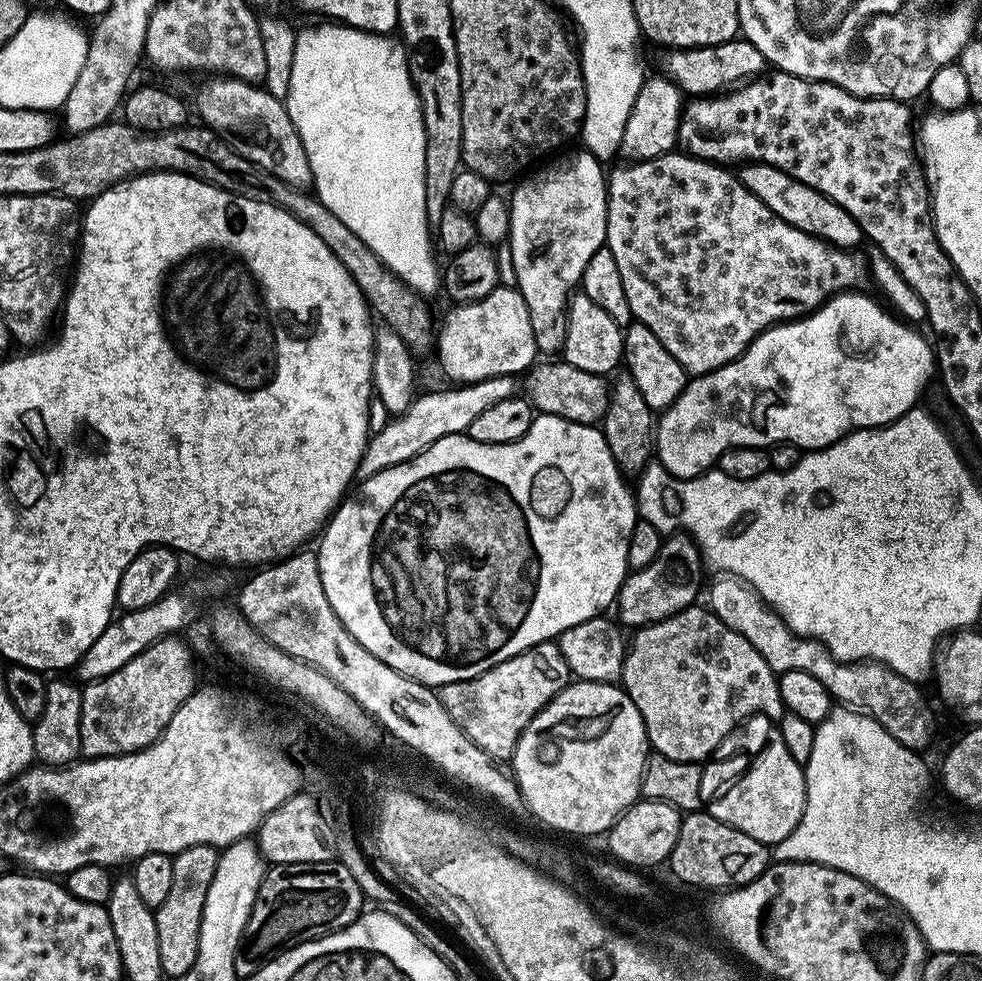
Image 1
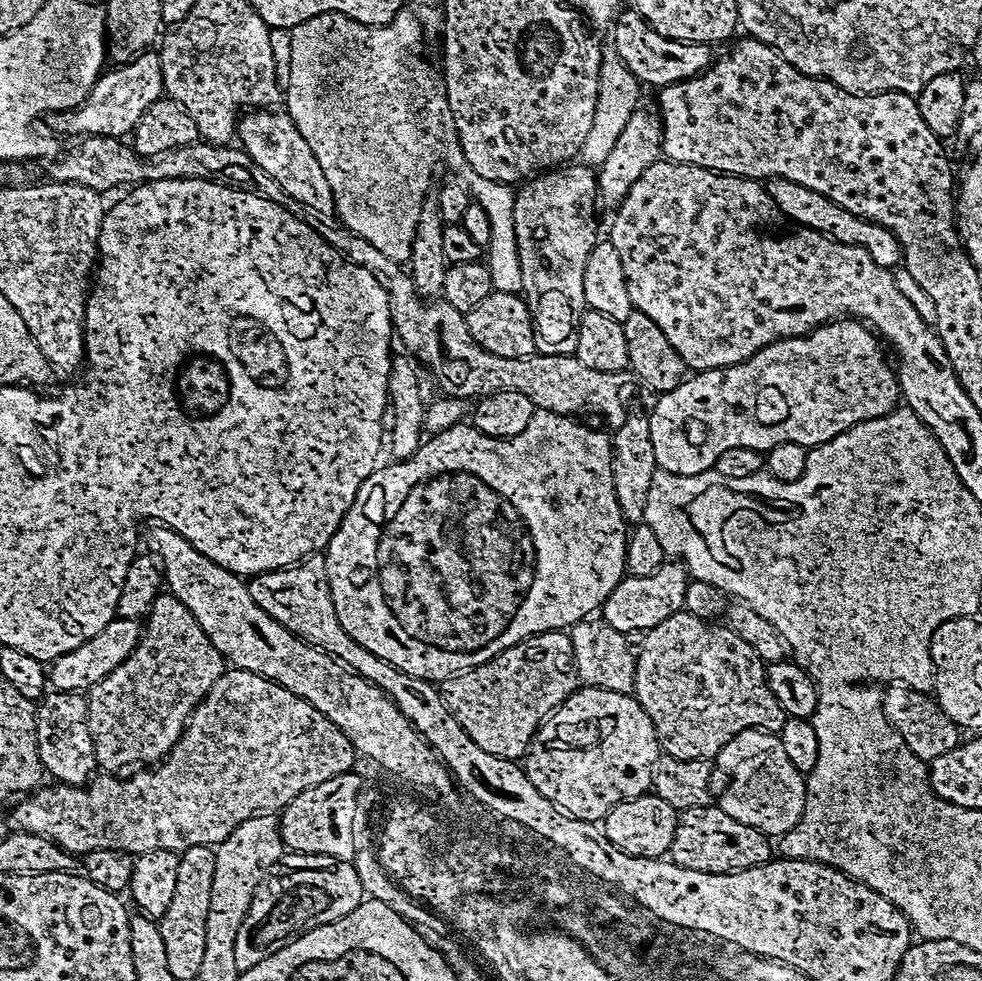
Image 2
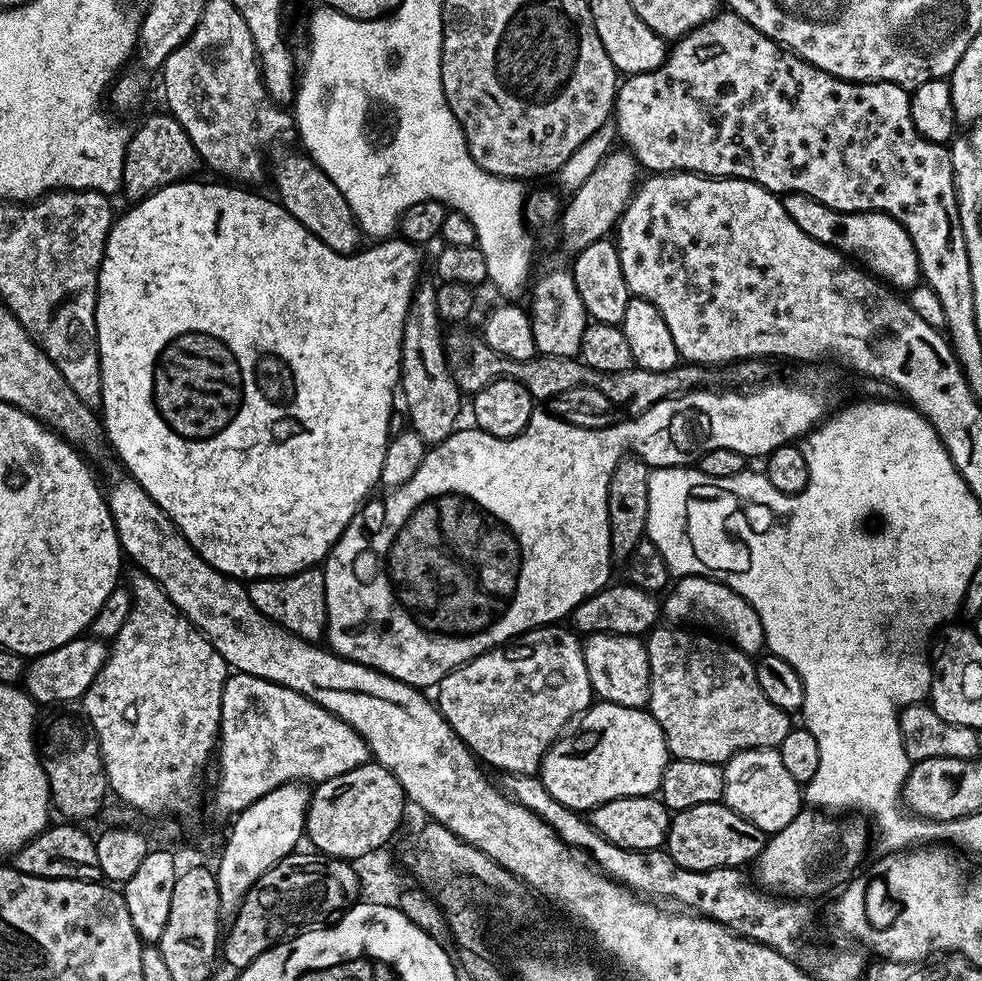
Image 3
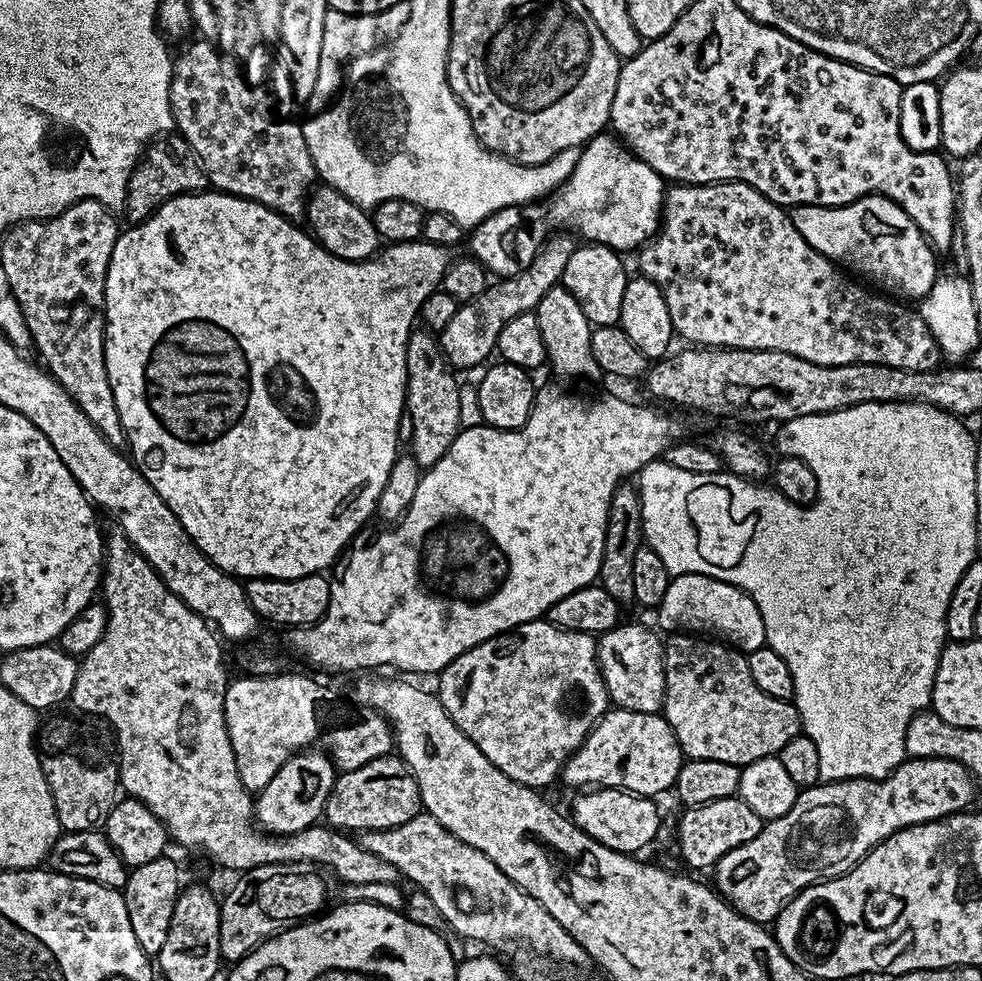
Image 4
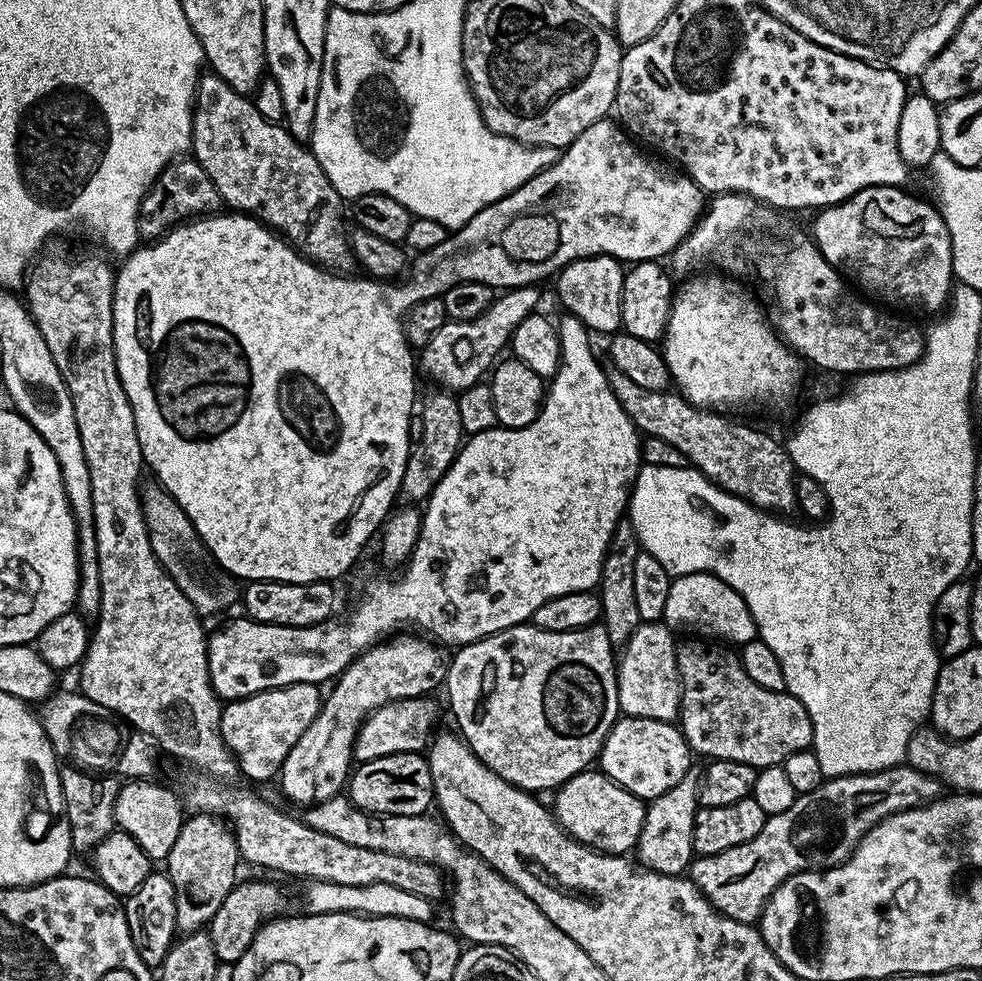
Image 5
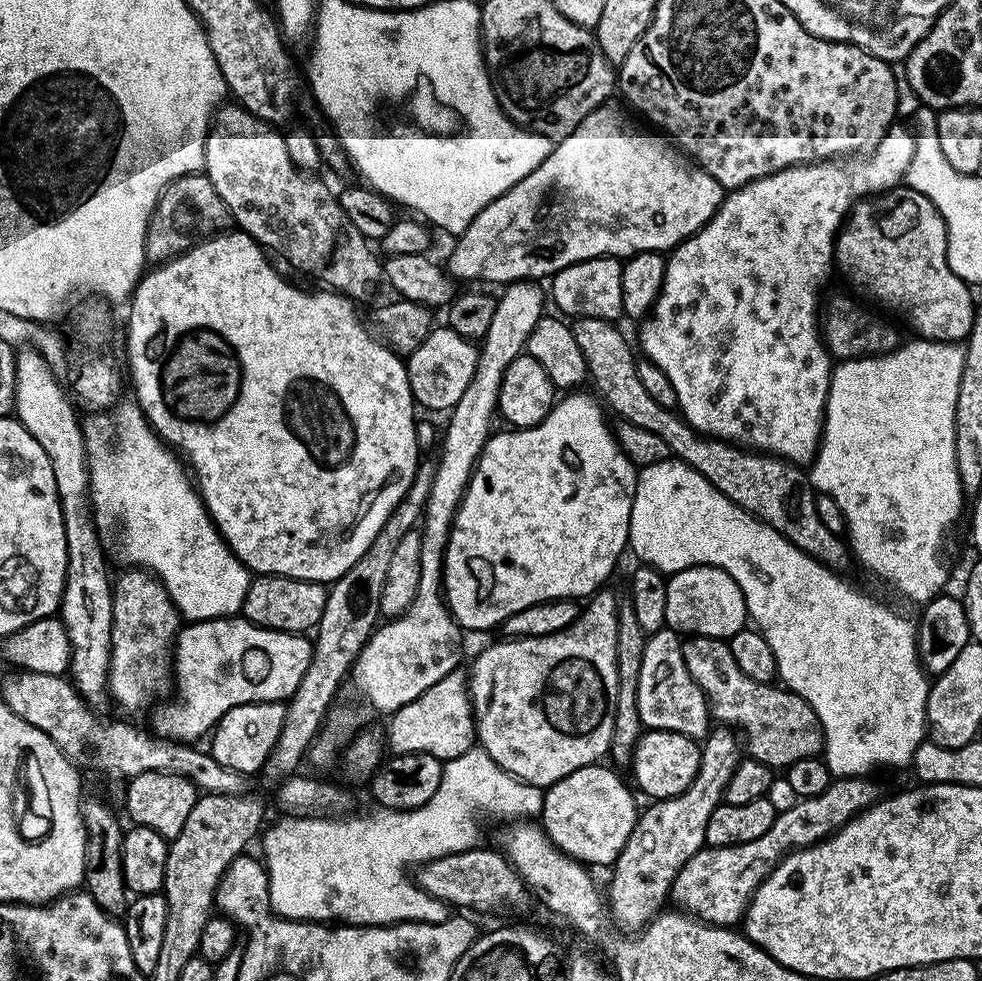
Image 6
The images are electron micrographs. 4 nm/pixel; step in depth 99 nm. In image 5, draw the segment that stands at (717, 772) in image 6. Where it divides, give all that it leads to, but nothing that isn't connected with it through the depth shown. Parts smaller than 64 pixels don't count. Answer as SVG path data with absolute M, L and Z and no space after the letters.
M689 770L678 786L670 786L666 794L647 805L642 834L634 849L635 859L647 871L667 876L678 876L689 871L694 859L694 822L700 808L700 777L699 771Z

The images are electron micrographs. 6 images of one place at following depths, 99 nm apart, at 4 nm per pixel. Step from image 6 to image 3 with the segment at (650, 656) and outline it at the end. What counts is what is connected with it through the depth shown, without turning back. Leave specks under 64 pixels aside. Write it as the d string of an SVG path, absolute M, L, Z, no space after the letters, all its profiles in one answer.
M593 632L583 637L586 674L590 674L590 686L601 701L627 708L644 708L648 702L650 662L645 641L639 636L619 636L609 632Z

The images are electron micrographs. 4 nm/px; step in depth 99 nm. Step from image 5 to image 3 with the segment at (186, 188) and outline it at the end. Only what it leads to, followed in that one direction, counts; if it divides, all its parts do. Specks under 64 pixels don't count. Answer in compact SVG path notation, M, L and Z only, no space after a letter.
M161 110L157 116L146 117L144 125L128 137L120 179L122 196L128 202L145 200L160 188L195 177L196 167L201 167L201 164L200 156L194 150L194 142L190 142L186 130L182 130L180 123L171 114Z

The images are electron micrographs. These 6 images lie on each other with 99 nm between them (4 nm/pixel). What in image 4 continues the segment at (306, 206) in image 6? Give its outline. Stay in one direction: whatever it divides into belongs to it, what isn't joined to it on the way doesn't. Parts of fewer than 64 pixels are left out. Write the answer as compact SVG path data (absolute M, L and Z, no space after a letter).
M196 38L181 56L179 53L175 57L172 66L170 106L175 131L183 136L185 142L194 150L213 189L265 204L289 218L305 215L306 201L318 177L312 155L306 146L304 129L299 123L292 124L291 119L267 120L256 112L250 98L248 81L242 75L237 57L221 52L206 39Z

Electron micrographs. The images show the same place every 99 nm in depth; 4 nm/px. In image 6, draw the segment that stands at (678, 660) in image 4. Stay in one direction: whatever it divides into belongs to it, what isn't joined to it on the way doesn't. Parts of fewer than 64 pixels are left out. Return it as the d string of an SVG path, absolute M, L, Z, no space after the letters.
M688 636L680 649L690 678L698 682L708 699L711 719L739 733L751 759L773 770L786 770L802 758L823 753L822 722L818 722L818 714L814 714L812 707L797 692L746 678L746 674L738 670L738 662L734 662L728 643L715 636Z

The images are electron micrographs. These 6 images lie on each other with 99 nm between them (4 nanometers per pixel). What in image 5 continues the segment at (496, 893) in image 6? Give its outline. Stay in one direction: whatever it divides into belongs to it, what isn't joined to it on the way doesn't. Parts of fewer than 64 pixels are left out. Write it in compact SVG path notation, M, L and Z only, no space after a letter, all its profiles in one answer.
M200 780L188 792L187 803L193 804L196 812L211 812L230 822L232 833L236 836L236 845L240 851L241 861L257 864L260 868L269 868L272 872L285 872L288 876L309 876L307 879L322 884L338 886L372 886L385 884L394 886L394 890L406 890L406 894L414 894L423 900L439 901L440 895L446 892L446 876L436 865L408 858L402 854L386 854L386 850L366 850L366 846L354 846L350 842L342 842L339 838L330 838L330 834L322 834L322 830L314 830L303 819L287 816L279 812L272 804L267 804L252 792L243 792L240 788L227 788L220 780Z

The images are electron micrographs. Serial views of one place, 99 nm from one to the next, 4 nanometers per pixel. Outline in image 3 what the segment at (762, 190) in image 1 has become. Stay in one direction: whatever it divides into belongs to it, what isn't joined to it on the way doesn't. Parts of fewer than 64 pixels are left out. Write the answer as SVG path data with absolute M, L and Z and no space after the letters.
M789 192L783 197L784 209L810 238L831 248L837 248L855 263L863 266L877 280L896 290L911 290L921 283L920 263L910 234L885 212L836 212L819 204L801 192Z

